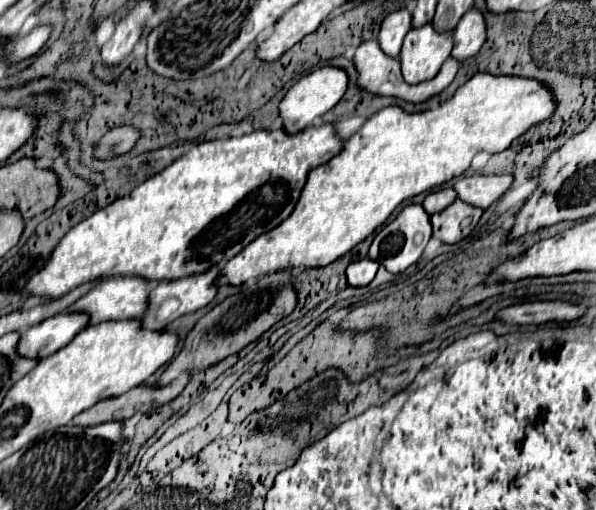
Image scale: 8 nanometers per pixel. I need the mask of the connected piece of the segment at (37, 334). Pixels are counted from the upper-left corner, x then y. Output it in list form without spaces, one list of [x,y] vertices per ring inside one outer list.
[[[62,312],[22,332],[18,352],[28,358],[46,358],[72,342],[90,324],[88,312]]]

